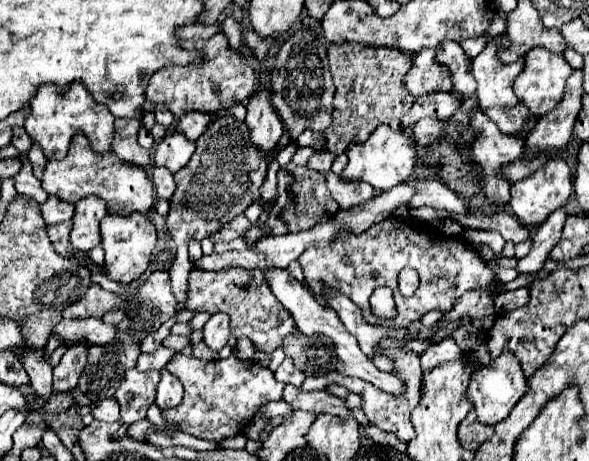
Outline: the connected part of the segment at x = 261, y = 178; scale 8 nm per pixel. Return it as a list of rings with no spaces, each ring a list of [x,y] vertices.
[[[217,116],[207,130],[195,142],[195,154],[191,160],[175,172],[175,194],[169,200],[171,210],[167,214],[167,228],[175,240],[177,256],[175,266],[171,266],[171,284],[177,296],[177,310],[183,308],[183,286],[187,286],[187,274],[191,272],[191,262],[187,260],[187,242],[201,240],[223,224],[229,224],[235,216],[243,214],[255,200],[261,198],[259,190],[267,178],[267,162],[263,150],[259,150],[251,136],[249,126],[233,116]]]

